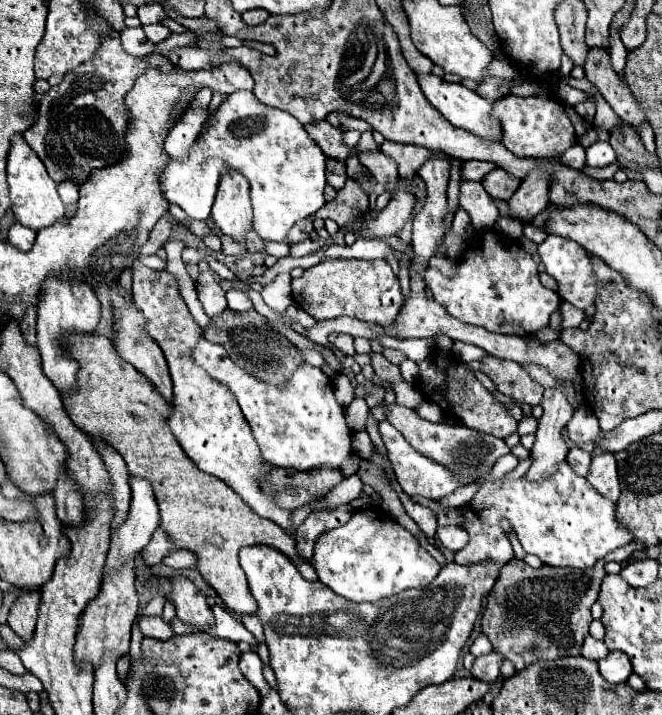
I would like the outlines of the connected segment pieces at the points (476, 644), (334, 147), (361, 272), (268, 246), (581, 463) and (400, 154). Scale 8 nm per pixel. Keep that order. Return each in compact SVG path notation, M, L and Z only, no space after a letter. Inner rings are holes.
M481 633L481 635L473 641L473 645L471 645L471 653L473 653L475 657L479 657L479 655L485 655L485 653L489 653L489 651L493 651L493 643L489 641L487 635Z
M327 121L305 125L305 129L315 139L315 143L321 147L321 151L331 159L347 161L349 155L355 153L355 149L351 149L343 143L343 131L331 127Z
M383 259L375 261L325 261L305 269L303 277L291 281L293 297L317 321L331 317L355 317L369 323L393 323L399 309L403 307L403 293L397 275Z
M265 243L265 251L275 257L289 257L289 245L287 243Z
M579 447L571 449L569 455L567 455L567 463L573 465L573 469L579 473L579 475L587 475L587 469L589 469L589 463L591 463L591 455Z
M385 141L379 149L397 161L399 177L403 177L403 179L405 177L413 179L415 173L419 171L419 167L433 157L433 153L429 149L415 147L415 145L403 145L403 143L391 143L391 141Z

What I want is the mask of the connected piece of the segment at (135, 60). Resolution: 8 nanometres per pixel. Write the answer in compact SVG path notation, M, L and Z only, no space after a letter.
M111 31L101 41L95 57L81 63L65 79L51 87L39 101L37 125L23 133L23 139L39 155L55 183L73 181L83 185L93 169L111 167L127 157L125 133L129 127L129 109L125 95L133 89L133 83L147 69L159 69L163 73L175 71L175 65L163 55L135 57L123 51L117 31Z

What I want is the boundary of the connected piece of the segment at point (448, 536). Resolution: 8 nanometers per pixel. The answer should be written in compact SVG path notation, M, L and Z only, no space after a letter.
M439 527L437 529L437 539L441 541L441 545L453 553L457 553L459 549L463 549L469 541L469 535L465 529L461 527Z

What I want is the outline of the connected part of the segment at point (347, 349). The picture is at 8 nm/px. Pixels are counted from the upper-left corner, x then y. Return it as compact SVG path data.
M331 333L329 335L329 343L339 349L341 353L345 355L355 355L355 349L353 349L353 337L351 335L345 335L345 333Z

